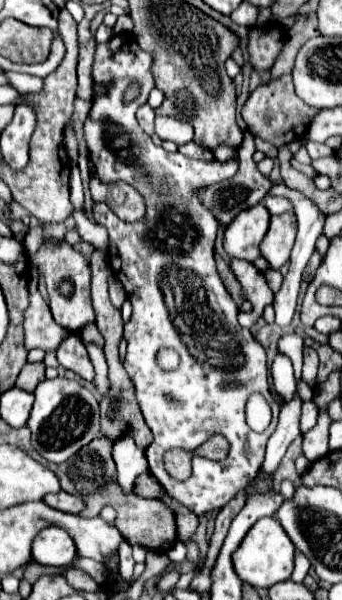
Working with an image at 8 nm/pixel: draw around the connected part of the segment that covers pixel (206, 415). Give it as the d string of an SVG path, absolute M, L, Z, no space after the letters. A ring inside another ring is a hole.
M117 35L107 43L97 43L95 51L95 63L93 63L93 85L101 87L99 93L93 97L93 107L89 111L89 117L83 123L83 135L89 149L89 159L95 167L95 175L101 183L111 181L127 181L133 185L141 195L147 195L147 215L139 223L125 223L105 203L93 205L93 219L107 227L109 231L109 262L114 274L123 283L129 301L133 303L133 315L129 323L125 325L125 337L127 337L127 355L123 361L123 367L137 389L137 401L141 405L143 417L153 431L153 441L145 449L149 471L153 477L165 487L165 491L189 507L195 515L205 515L213 509L221 509L227 501L235 497L237 491L245 489L247 483L259 473L263 457L265 457L265 445L271 433L277 427L279 417L279 405L273 401L269 391L269 379L267 379L267 361L265 361L265 349L261 343L251 335L249 329L243 329L237 323L237 303L227 293L217 269L215 269L215 237L217 237L217 221L215 217L193 197L195 189L201 189L211 183L219 183L223 179L231 179L237 173L239 161L203 161L203 159L191 159L171 151L165 151L163 147L155 147L149 135L139 127L137 123L137 101L125 105L123 103L123 91L129 83L141 81L147 85L147 97L149 91L155 87L153 75L149 67L153 65L153 57L149 57L141 47L137 47L133 35ZM159 347L173 347L181 355L181 363L175 371L163 371L155 365L155 353ZM251 393L261 393L269 401L273 409L273 421L263 433L255 433L249 429L245 421L245 401ZM213 435L223 435L229 441L229 455L223 461L211 461L207 457L193 457L193 475L187 481L175 481L167 475L163 467L163 453L173 447L183 447L189 451L195 451L205 441L209 441Z

